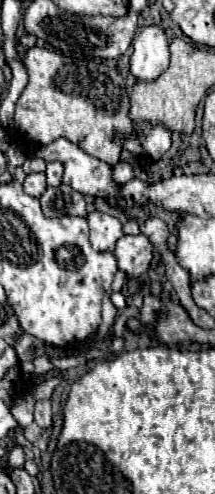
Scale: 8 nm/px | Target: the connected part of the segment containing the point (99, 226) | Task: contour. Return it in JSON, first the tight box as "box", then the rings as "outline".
{"box":[88,211,124,251],"outline":[[[92,211],[88,215],[88,225],[90,225],[90,243],[96,251],[114,251],[116,241],[120,237],[124,237],[124,229],[120,219],[100,213],[100,211]]]}

